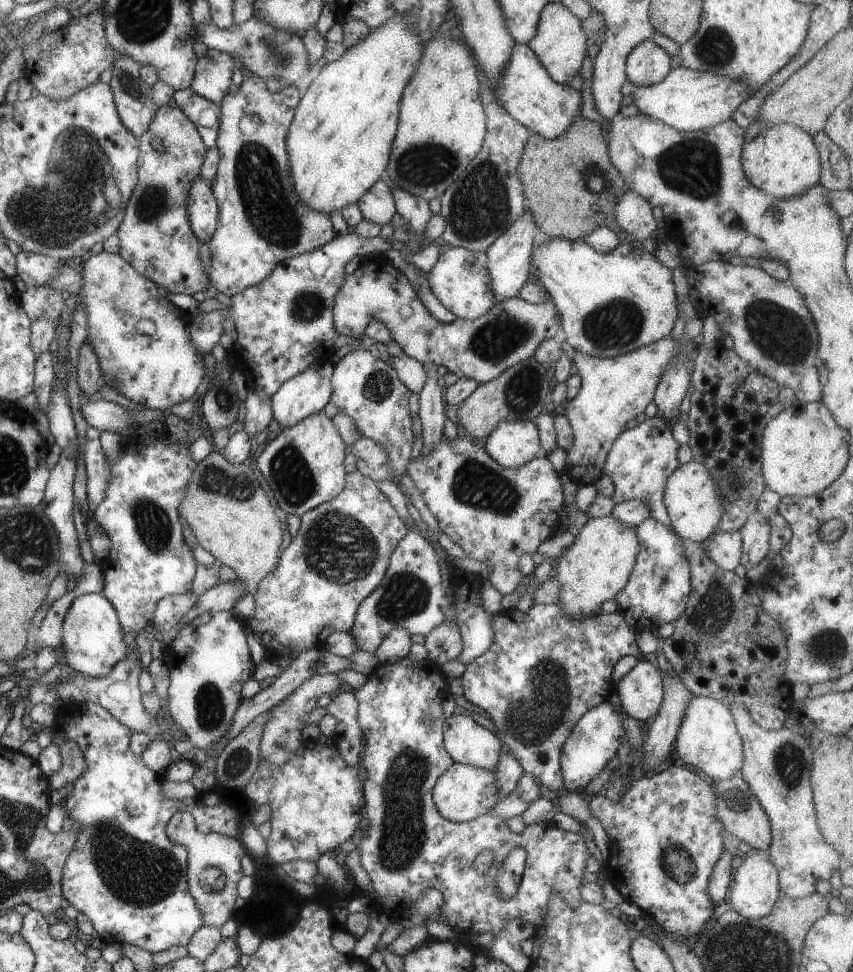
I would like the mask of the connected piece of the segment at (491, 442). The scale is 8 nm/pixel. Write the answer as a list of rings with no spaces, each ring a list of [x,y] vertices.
[[[504,419],[486,438],[487,453],[506,468],[518,468],[540,456],[540,438],[534,421]]]

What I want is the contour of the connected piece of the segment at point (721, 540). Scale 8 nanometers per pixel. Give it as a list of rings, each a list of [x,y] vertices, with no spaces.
[[[741,531],[713,532],[708,538],[708,556],[725,571],[733,571],[741,564],[742,535]]]

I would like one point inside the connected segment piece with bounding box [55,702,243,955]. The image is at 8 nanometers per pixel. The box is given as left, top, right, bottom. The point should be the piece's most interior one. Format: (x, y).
(125, 875)

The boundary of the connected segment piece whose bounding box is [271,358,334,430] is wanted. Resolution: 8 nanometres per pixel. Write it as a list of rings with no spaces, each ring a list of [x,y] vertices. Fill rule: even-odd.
[[[327,358],[322,362],[312,364],[304,372],[297,374],[284,382],[284,384],[271,396],[274,420],[280,424],[280,430],[290,428],[304,420],[310,414],[321,412],[330,402],[333,390],[331,376],[333,363]]]

